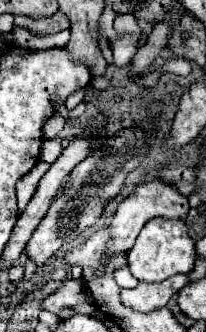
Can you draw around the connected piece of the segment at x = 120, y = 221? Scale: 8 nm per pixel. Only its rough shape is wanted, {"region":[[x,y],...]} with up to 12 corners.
{"region":[[160,181],[138,185],[110,223],[110,259],[154,217],[186,219],[188,199]]}

